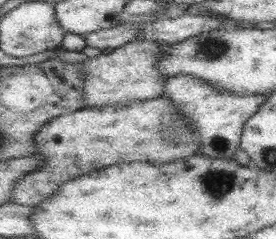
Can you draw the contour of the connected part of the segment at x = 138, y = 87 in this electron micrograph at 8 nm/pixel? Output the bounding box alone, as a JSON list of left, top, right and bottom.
[79,40,168,108]

